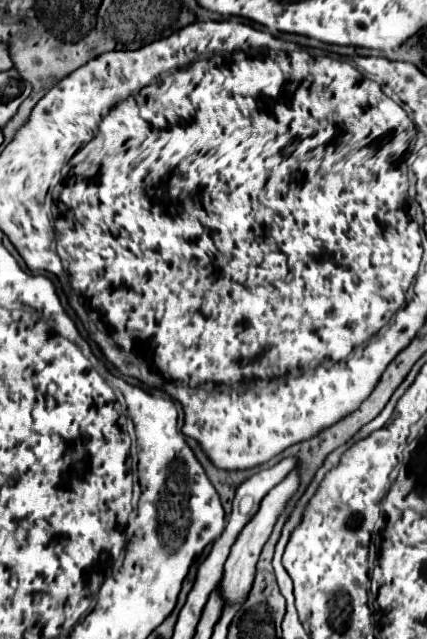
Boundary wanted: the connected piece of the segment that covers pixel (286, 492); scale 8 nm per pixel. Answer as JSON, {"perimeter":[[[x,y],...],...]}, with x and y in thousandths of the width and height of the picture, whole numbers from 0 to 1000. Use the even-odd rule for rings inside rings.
{"perimeter":[[[705,729],[686,732],[686,736],[672,742],[672,748],[667,748],[653,761],[644,761],[644,764],[625,773],[625,779],[616,779],[607,801],[602,801],[602,804],[578,817],[578,823],[564,829],[564,836],[560,836],[560,842],[550,845],[550,851],[546,851],[546,858],[541,858],[541,867],[536,867],[532,879],[527,879],[527,898],[522,898],[522,914],[518,914],[518,930],[522,930],[522,936],[527,936],[527,945],[541,945],[541,942],[574,942],[574,936],[578,936],[578,930],[583,930],[583,923],[588,923],[588,917],[593,917],[597,883],[602,883],[602,876],[607,876],[611,858],[616,858],[616,851],[625,848],[625,842],[635,839],[635,829],[639,829],[649,811],[667,801],[667,792],[672,792],[677,779],[696,770],[700,754],[705,754]]]}

